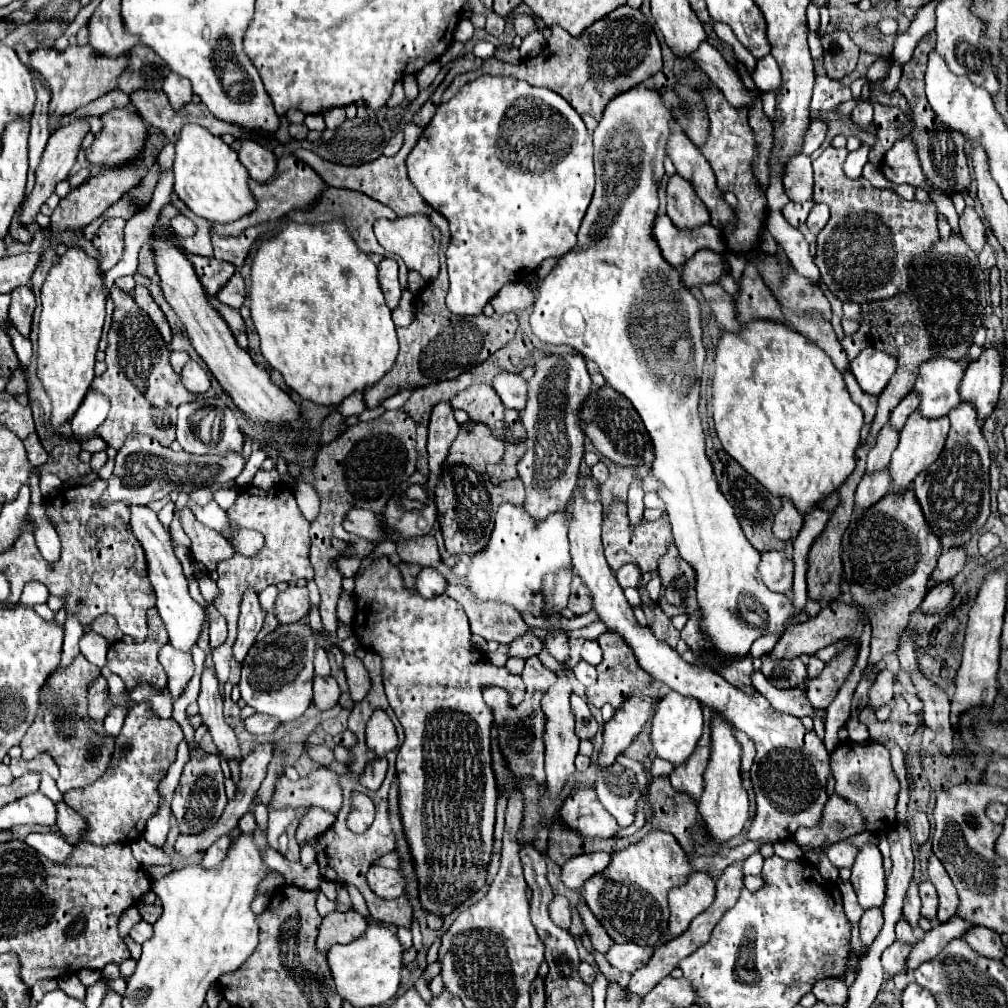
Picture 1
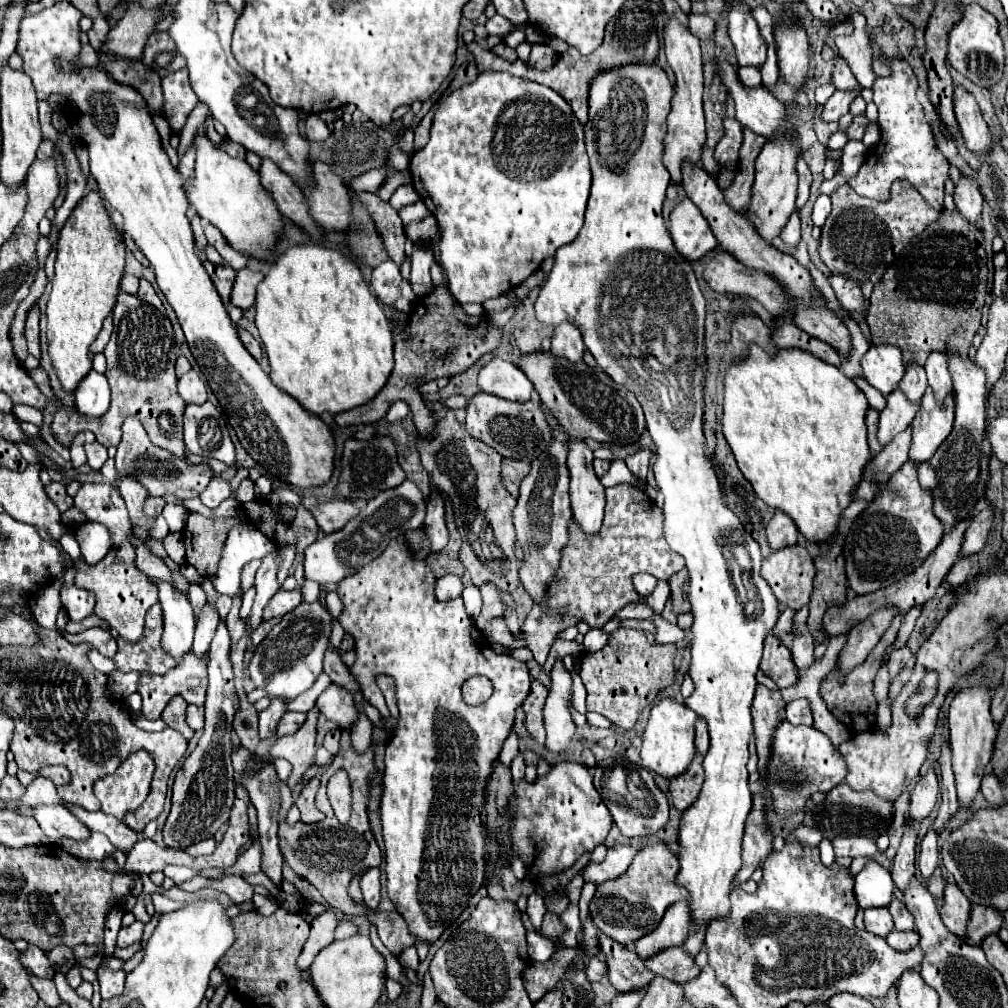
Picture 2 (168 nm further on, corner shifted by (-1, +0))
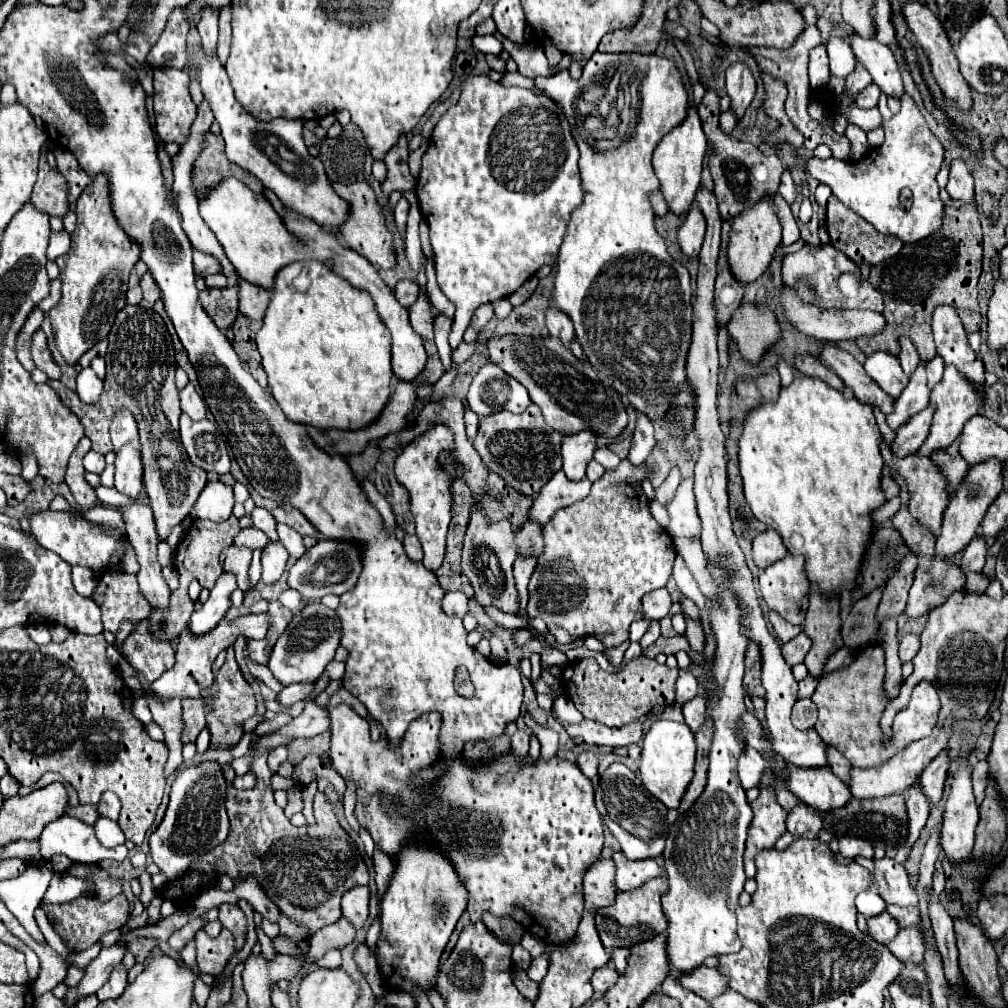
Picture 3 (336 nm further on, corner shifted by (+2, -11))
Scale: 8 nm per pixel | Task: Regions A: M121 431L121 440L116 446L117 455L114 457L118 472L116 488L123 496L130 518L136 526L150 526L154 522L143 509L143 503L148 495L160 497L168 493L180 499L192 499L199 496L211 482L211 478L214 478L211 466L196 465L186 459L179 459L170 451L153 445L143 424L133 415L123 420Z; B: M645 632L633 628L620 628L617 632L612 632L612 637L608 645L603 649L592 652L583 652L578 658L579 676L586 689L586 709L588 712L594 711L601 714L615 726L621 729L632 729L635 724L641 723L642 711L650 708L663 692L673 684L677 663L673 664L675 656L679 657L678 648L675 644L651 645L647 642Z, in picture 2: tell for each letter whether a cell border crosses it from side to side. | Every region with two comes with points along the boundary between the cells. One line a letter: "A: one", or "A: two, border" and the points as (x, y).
A: two, border (118, 478), (124, 476), (133, 477), (143, 486), (148, 494)
B: one

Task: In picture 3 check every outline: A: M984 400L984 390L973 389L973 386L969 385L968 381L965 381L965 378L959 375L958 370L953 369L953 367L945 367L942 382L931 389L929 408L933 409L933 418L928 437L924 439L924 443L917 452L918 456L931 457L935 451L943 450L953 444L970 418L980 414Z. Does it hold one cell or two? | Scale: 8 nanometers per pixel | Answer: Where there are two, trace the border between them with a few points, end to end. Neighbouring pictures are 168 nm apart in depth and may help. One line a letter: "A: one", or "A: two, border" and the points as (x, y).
A: one

